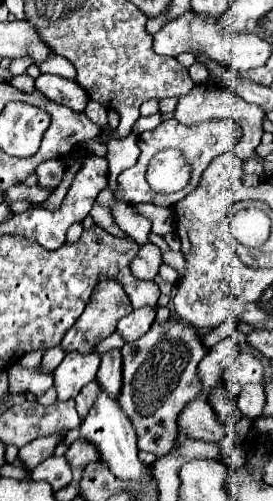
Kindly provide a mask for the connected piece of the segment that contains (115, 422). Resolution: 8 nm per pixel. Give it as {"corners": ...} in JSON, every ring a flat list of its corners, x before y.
{"corners":[[99,387,99,395,89,411,89,415,85,417,85,421,81,423,81,437,91,441,99,453,101,459,109,463,109,469,115,477,123,479,123,481,137,481,141,479,147,471,149,465,145,465,139,457,137,457,137,443,135,443,135,429,131,427,131,421,127,419,127,415,123,413,123,409,119,407,119,401,109,397,103,387]]}

